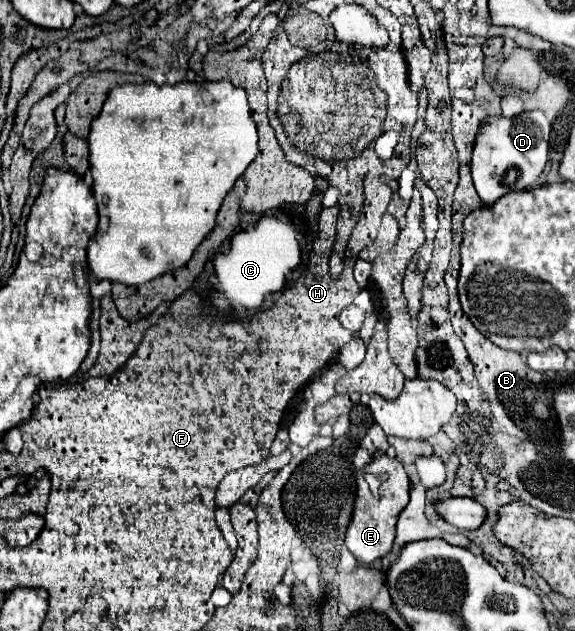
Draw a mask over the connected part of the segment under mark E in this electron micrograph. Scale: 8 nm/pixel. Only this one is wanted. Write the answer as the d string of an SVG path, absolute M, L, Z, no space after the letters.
M376 452L371 462L364 468L356 470L354 508L380 508L380 512L354 510L352 522L346 530L346 546L360 564L370 564L378 558L384 558L390 552L396 534L398 516L408 504L408 492L410 492L410 480L408 474L404 472L404 466L396 458L384 452Z

